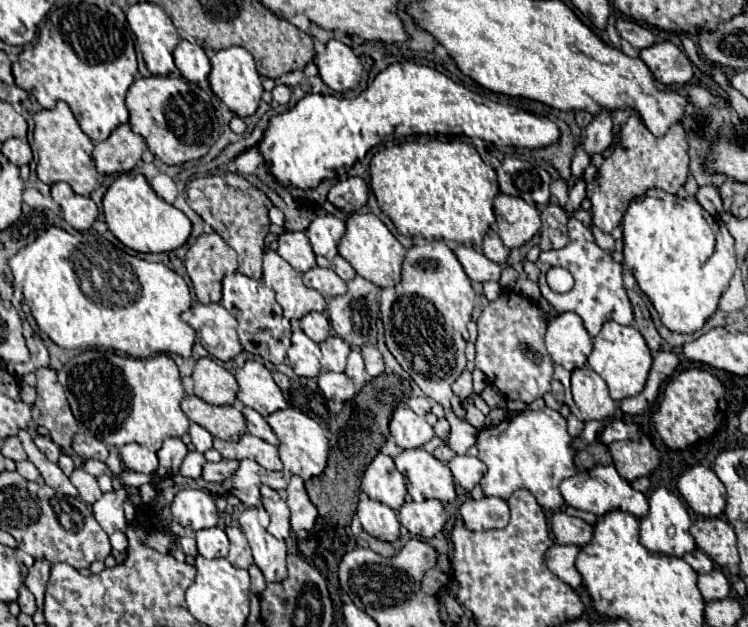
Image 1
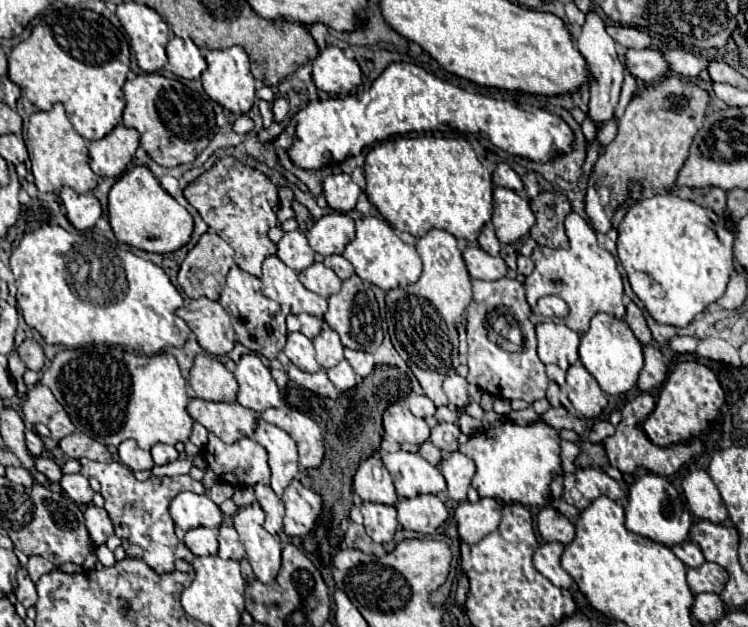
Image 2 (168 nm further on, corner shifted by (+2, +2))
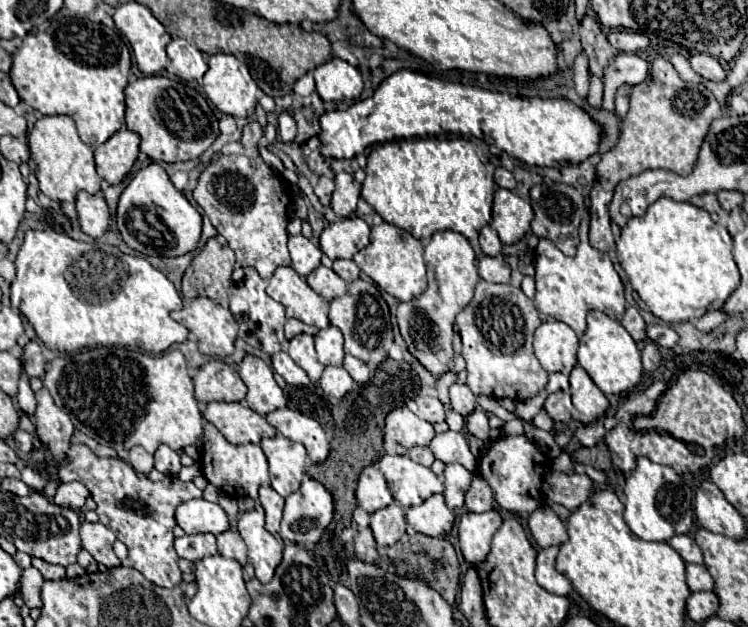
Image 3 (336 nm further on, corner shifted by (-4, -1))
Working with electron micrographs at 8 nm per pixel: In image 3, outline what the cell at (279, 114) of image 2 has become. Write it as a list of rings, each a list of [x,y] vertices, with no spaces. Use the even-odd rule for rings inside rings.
[[[282,112],[278,116],[278,134],[284,144],[290,144],[296,140],[296,122],[288,112]]]

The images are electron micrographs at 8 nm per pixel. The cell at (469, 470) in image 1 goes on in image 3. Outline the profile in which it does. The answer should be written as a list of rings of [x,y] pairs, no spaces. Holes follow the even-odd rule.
[[[446,464],[444,468],[444,496],[450,510],[464,506],[464,492],[468,490],[472,474],[460,464]]]

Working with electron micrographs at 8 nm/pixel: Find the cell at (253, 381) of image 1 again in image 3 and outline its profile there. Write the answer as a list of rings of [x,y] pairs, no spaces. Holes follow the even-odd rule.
[[[244,356],[238,374],[248,386],[246,404],[260,416],[287,406],[288,398],[276,384],[272,368],[264,360],[256,356]]]

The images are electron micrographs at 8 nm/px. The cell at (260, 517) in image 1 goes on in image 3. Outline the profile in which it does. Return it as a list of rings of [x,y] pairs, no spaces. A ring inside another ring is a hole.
[[[256,504],[250,512],[242,514],[238,520],[238,532],[248,546],[248,562],[256,570],[260,582],[270,582],[276,566],[282,560],[284,542],[264,528],[264,510]]]

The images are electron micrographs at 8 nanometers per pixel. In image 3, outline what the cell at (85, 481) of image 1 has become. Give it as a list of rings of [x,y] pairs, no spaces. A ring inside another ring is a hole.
[[[66,482],[66,484],[60,484],[58,490],[56,490],[56,496],[54,496],[54,502],[58,506],[68,506],[72,510],[80,510],[88,498],[88,490],[84,488],[84,484],[80,482]]]

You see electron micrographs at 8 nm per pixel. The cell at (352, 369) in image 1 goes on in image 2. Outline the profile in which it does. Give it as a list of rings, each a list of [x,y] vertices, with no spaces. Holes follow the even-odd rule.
[[[344,359],[342,363],[338,363],[336,367],[332,367],[332,369],[326,369],[326,373],[328,373],[330,381],[332,381],[340,391],[348,391],[348,389],[352,389],[352,387],[358,383],[358,379],[356,379],[356,375],[354,375],[354,369],[350,367],[350,363],[346,363],[346,359]]]

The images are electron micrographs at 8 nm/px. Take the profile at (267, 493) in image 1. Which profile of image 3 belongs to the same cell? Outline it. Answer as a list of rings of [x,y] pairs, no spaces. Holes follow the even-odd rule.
[[[270,486],[260,488],[260,502],[266,512],[266,530],[276,534],[280,530],[282,510],[284,510],[284,498]]]

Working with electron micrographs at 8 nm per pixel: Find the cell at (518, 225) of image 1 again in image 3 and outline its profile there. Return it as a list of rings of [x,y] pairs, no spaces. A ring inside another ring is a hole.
[[[506,188],[494,192],[490,226],[498,232],[502,244],[516,244],[530,230],[532,218],[532,206],[516,192]]]

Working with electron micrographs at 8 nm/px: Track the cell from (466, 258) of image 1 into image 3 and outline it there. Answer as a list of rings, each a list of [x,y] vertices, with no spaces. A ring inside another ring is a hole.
[[[484,256],[478,262],[478,272],[482,280],[496,282],[496,284],[508,284],[510,282],[510,266],[504,262],[502,256]]]

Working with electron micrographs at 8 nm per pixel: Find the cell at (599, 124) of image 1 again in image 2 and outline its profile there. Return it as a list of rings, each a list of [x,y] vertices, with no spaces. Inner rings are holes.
[[[596,11],[586,13],[586,23],[582,25],[582,33],[580,33],[576,45],[578,45],[578,51],[586,57],[588,67],[592,71],[590,111],[588,111],[588,115],[596,123],[596,127],[602,129],[612,119],[624,75],[622,75],[622,65],[618,61],[618,53],[616,53],[616,41],[606,33],[606,27],[604,27],[604,23],[602,23],[602,19],[600,19],[600,15]]]

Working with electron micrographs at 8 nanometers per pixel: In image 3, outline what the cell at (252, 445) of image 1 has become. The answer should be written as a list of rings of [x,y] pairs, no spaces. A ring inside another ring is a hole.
[[[204,422],[200,468],[210,484],[232,498],[258,498],[258,488],[270,484],[268,462],[262,448],[256,444],[230,444],[210,422]]]

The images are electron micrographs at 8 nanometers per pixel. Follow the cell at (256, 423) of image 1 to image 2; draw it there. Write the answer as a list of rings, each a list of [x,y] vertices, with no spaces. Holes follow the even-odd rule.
[[[260,417],[256,419],[254,441],[258,441],[268,451],[268,463],[270,463],[270,469],[272,469],[272,483],[270,483],[270,487],[280,497],[284,493],[286,485],[298,473],[296,443],[294,443],[294,439],[286,431],[266,423]]]

